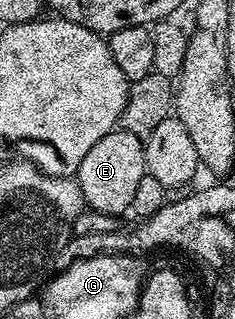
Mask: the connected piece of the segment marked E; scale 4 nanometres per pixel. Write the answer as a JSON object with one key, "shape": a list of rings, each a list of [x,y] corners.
{"shape":[[[117,129],[106,133],[106,137],[102,137],[102,141],[98,141],[98,145],[94,145],[94,149],[90,149],[90,153],[86,153],[86,157],[82,157],[82,165],[76,170],[74,178],[82,189],[85,204],[91,210],[103,215],[120,217],[123,216],[123,211],[127,212],[131,208],[134,192],[138,190],[138,181],[142,181],[144,174],[146,174],[144,170],[144,140],[134,137],[134,133],[126,133],[123,129]]]}

